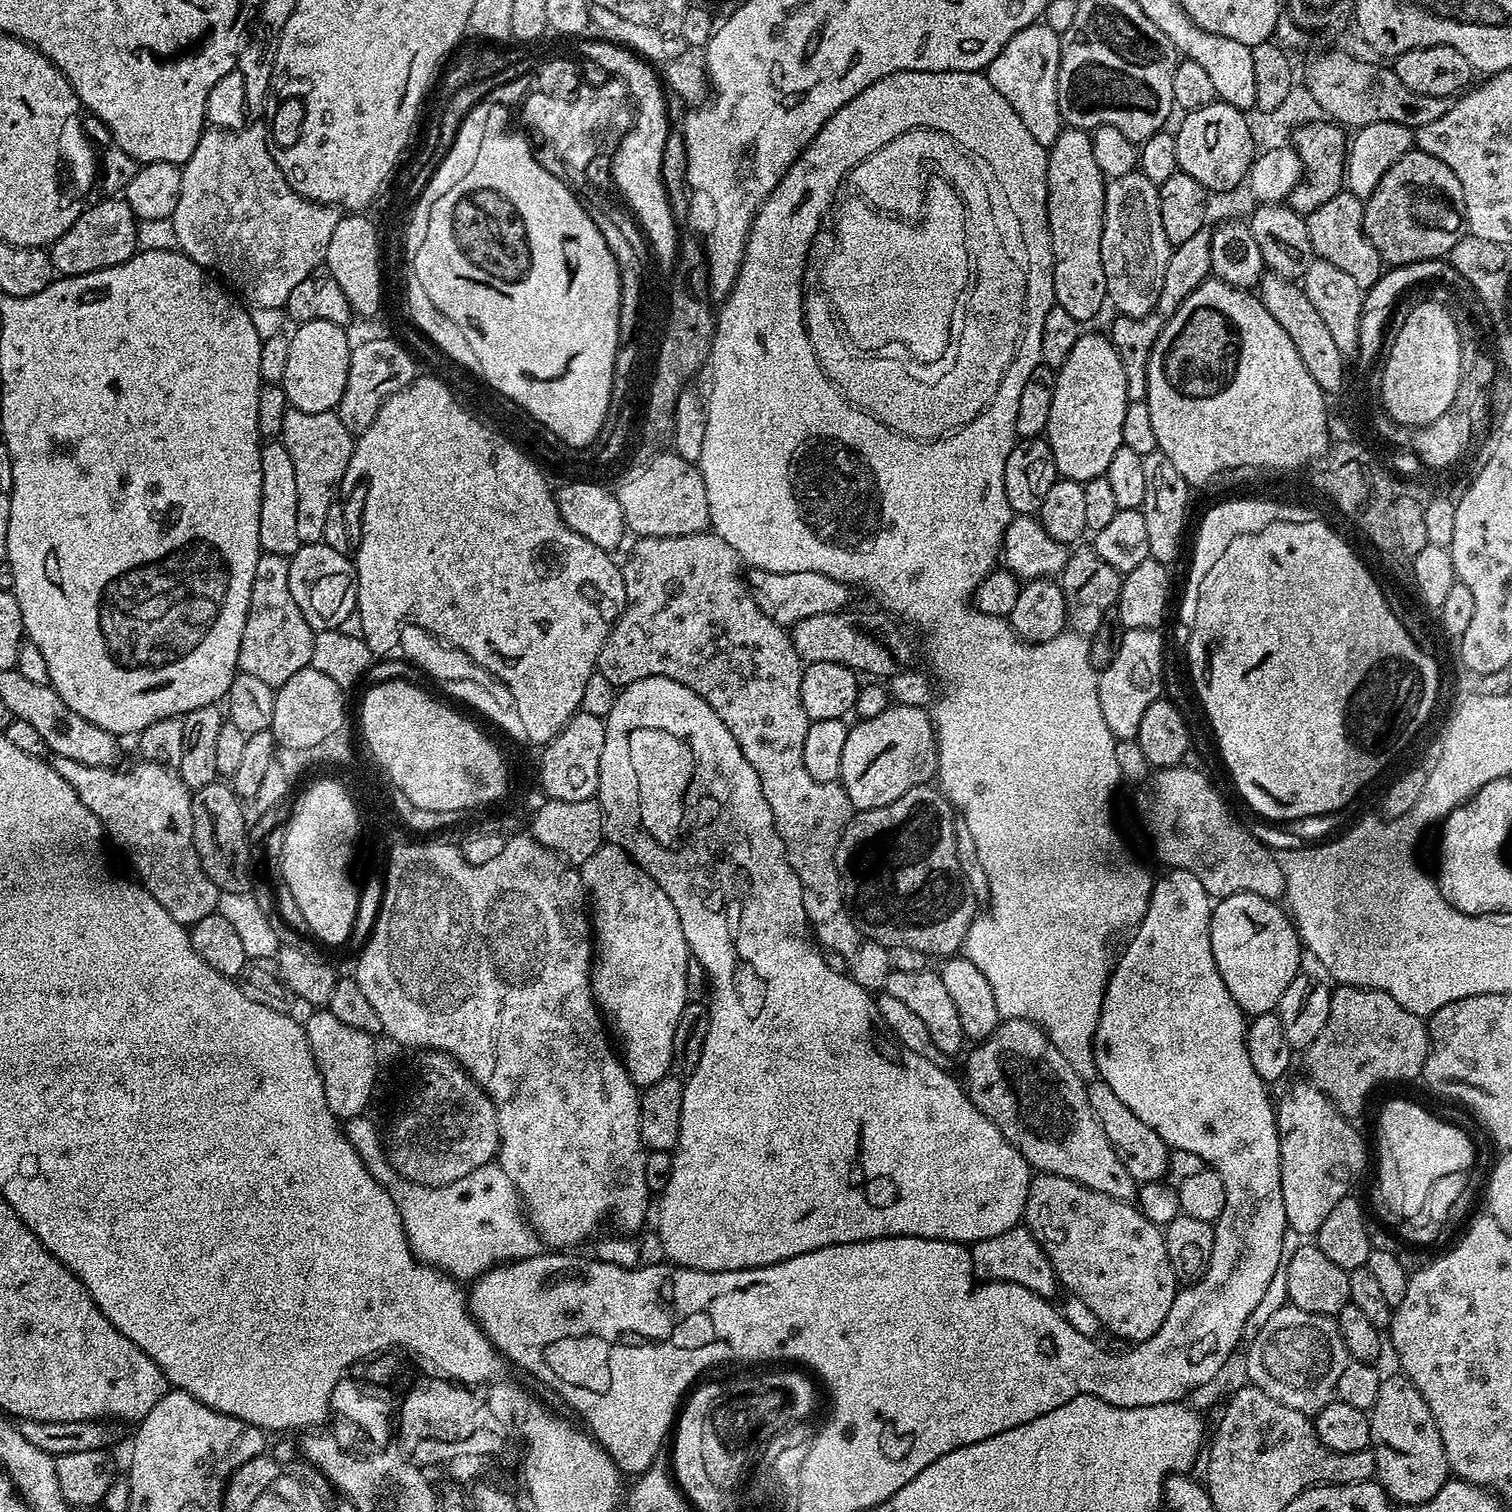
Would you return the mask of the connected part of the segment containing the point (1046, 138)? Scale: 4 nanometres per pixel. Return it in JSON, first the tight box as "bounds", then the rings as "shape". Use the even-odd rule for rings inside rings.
{"bounds":[986,22,1062,149],"shape":[[[1037,22],[1018,30],[1006,46],[988,63],[986,75],[990,86],[1014,106],[1014,114],[1022,118],[1026,130],[1046,149],[1062,131],[1060,107],[1058,106],[1058,62],[1060,61],[1061,33],[1050,30],[1050,26]]]}

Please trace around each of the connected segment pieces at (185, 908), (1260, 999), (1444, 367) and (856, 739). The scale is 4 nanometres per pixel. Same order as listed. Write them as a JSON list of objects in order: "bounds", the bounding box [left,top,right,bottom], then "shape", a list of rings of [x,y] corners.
[{"bounds":[2,718,221,926],"shape":[[[15,718],[2,734],[13,746],[18,746],[18,750],[46,762],[54,774],[70,782],[86,810],[98,818],[107,839],[109,836],[128,855],[136,871],[135,879],[143,884],[158,906],[174,918],[174,922],[191,926],[216,911],[221,891],[206,878],[192,841],[192,792],[173,769],[147,762],[139,762],[129,772],[115,772],[117,769],[112,766],[86,766],[74,762],[74,758],[54,754],[54,750],[42,742],[34,726]]]},{"bounds":[1210,892,1302,1017],"shape":[[[1235,892],[1215,901],[1210,922],[1210,946],[1218,974],[1222,974],[1226,990],[1230,990],[1230,998],[1234,998],[1249,1017],[1276,1012],[1286,986],[1290,986],[1302,972],[1302,941],[1295,923],[1277,901],[1258,894]]]},{"bounds":[1379,301,1460,426],"shape":[[[1438,301],[1422,302],[1410,311],[1398,336],[1390,340],[1392,349],[1388,352],[1388,361],[1383,361],[1384,377],[1379,380],[1382,384],[1380,400],[1384,404],[1383,411],[1398,425],[1421,426],[1434,423],[1456,403],[1460,381],[1460,325],[1457,317],[1452,317],[1448,310]]]},{"bounds":[838,703,936,812],"shape":[[[893,703],[878,718],[860,720],[849,727],[846,746],[842,749],[842,770],[838,783],[846,790],[853,809],[865,812],[878,806],[890,806],[902,794],[923,788],[936,774],[936,733],[932,731],[932,717],[927,711],[915,708],[915,703]]]}]

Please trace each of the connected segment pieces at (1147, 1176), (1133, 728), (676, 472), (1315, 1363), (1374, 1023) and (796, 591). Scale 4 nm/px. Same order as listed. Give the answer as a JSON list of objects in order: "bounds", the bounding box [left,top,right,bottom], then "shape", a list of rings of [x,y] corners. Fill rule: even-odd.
[{"bounds":[1087,1078,1170,1182],"shape":[[[1097,1078],[1091,1081],[1087,1089],[1090,1106],[1110,1146],[1114,1146],[1114,1154],[1118,1154],[1122,1166],[1130,1170],[1130,1174],[1137,1182],[1163,1181],[1169,1175],[1168,1154],[1170,1151],[1164,1139],[1153,1128],[1146,1126],[1146,1122],[1142,1122],[1142,1118],[1138,1118],[1138,1114],[1134,1114],[1130,1106],[1123,1104],[1118,1094],[1114,1094],[1114,1090],[1110,1090],[1110,1086],[1106,1086],[1104,1080]]]},{"bounds":[1098,628,1164,740],"shape":[[[1130,628],[1123,634],[1112,661],[1099,673],[1098,698],[1110,734],[1117,740],[1135,740],[1138,726],[1142,726],[1142,714],[1163,693],[1164,640],[1155,628]]]},{"bounds":[615,450,709,537],"shape":[[[664,450],[652,456],[653,460],[637,476],[624,480],[615,489],[622,506],[624,526],[633,537],[681,536],[698,534],[709,527],[706,486],[699,467],[693,461]]]},{"bounds":[1247,1307,1381,1414],"shape":[[[1282,1307],[1247,1347],[1249,1381],[1294,1410],[1315,1414],[1327,1404],[1349,1404],[1365,1410],[1376,1405],[1381,1373],[1376,1373],[1369,1361],[1354,1358],[1346,1350],[1333,1317]]]},{"bounds":[1303,986,1428,1118],"shape":[[[1340,986],[1332,993],[1330,1018],[1322,1034],[1314,1038],[1303,1056],[1307,1079],[1326,1093],[1343,1116],[1356,1118],[1375,1084],[1383,1080],[1412,1080],[1415,1076],[1417,1079],[1423,1073],[1427,1053],[1428,1025],[1421,1017],[1410,1014],[1410,1010],[1402,1010],[1402,1006],[1398,1006],[1398,1002],[1394,1002],[1394,998],[1385,992],[1373,988]]]},{"bounds":[746,566,849,626],"shape":[[[752,566],[746,572],[748,592],[754,598],[758,610],[766,614],[775,624],[793,626],[804,618],[814,615],[843,613],[848,607],[849,585],[838,582],[834,578],[826,578],[826,574],[813,572],[773,572],[764,566]]]}]

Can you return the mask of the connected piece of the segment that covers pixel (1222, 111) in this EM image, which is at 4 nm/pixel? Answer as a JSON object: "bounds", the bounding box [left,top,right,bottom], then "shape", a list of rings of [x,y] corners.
{"bounds":[1174,102,1258,193],"shape":[[[1217,102],[1210,106],[1202,106],[1202,110],[1194,110],[1183,117],[1180,129],[1174,135],[1178,142],[1178,166],[1180,171],[1190,174],[1194,182],[1198,182],[1209,193],[1214,191],[1234,191],[1247,181],[1252,161],[1257,155],[1258,147],[1252,141],[1252,128],[1248,125],[1248,116],[1232,105]]]}

